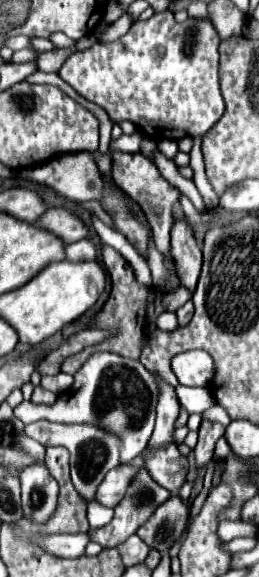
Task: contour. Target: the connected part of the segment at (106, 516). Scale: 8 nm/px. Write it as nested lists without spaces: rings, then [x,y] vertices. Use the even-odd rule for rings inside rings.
[[[91,501],[87,505],[87,519],[90,529],[98,529],[112,520],[112,509],[106,509],[97,501]]]

